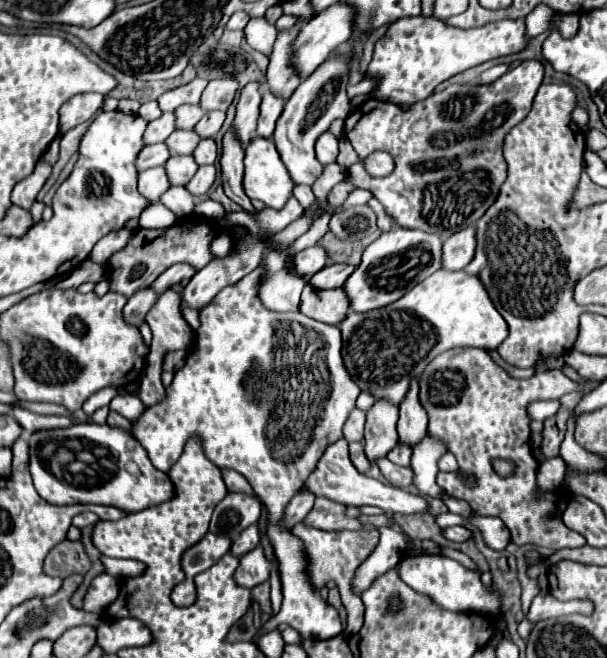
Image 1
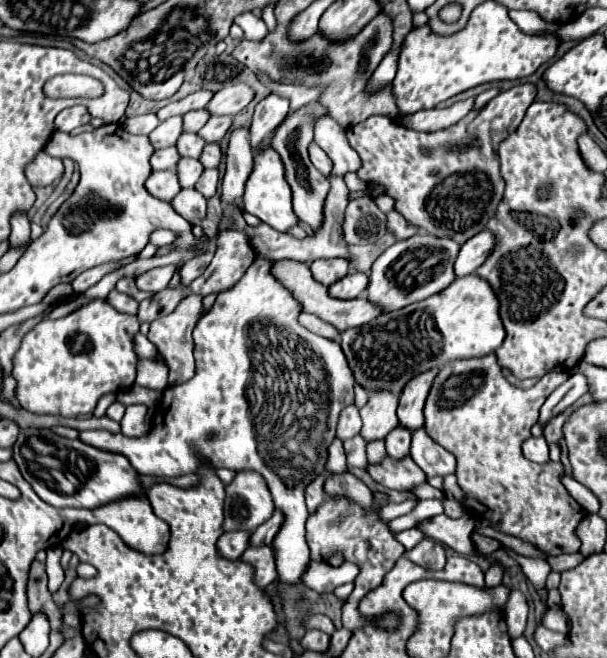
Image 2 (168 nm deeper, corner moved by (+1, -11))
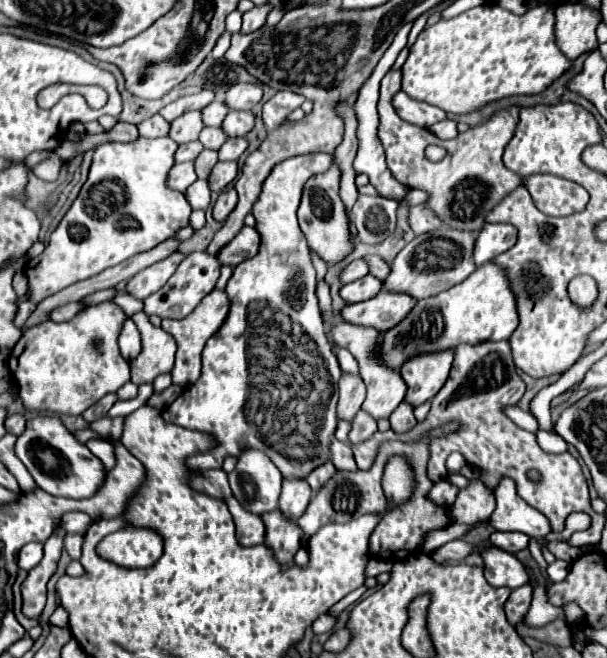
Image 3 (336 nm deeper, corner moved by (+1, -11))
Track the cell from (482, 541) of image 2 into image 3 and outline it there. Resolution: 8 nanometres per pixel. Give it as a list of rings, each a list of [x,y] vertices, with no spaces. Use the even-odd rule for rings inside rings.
[[[494,531],[492,535],[490,535],[490,543],[494,545],[494,547],[498,547],[498,549],[504,549],[504,551],[508,551],[508,553],[518,553],[518,551],[522,551],[522,549],[526,549],[526,545],[528,545],[528,535],[524,535],[524,533],[504,533],[504,531]]]

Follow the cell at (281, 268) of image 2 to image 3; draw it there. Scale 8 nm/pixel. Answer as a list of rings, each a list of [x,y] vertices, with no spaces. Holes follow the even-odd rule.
[[[380,291],[368,301],[344,305],[340,313],[342,319],[348,323],[372,327],[376,331],[386,331],[394,327],[394,323],[400,323],[414,307],[414,303],[416,301],[410,299],[410,295]]]

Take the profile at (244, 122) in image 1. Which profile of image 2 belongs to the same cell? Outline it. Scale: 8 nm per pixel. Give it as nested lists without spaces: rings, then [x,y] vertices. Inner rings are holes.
[[[234,129],[230,137],[230,147],[226,153],[226,175],[222,179],[222,203],[234,205],[244,195],[246,179],[254,167],[254,151],[248,143],[246,129]]]

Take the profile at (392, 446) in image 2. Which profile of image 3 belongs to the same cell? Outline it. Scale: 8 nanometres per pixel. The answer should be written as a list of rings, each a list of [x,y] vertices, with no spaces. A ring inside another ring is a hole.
[[[400,403],[396,407],[396,411],[390,415],[390,429],[394,433],[406,433],[414,427],[414,423],[416,423],[416,419],[412,415],[412,407],[406,403]]]

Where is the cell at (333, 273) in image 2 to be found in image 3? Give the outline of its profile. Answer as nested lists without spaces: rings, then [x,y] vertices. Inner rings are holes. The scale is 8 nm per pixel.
[[[358,259],[358,261],[352,261],[350,265],[346,265],[346,267],[340,271],[340,281],[342,281],[342,285],[344,285],[344,283],[350,283],[350,281],[356,281],[356,279],[364,277],[366,273],[368,273],[366,261],[364,261],[364,259]]]

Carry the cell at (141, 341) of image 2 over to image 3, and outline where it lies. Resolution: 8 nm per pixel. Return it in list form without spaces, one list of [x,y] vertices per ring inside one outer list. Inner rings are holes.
[[[128,319],[128,321],[124,323],[124,327],[122,327],[122,333],[120,333],[118,343],[120,343],[120,353],[122,353],[122,357],[124,357],[126,361],[132,361],[132,359],[140,353],[140,349],[142,349],[142,339],[140,339],[140,333],[138,333],[136,325],[134,325],[130,319]]]

